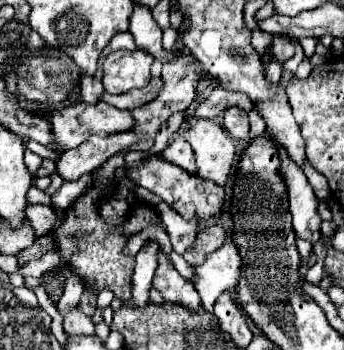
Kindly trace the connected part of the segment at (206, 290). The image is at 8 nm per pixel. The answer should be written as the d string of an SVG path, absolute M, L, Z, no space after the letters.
M228 240L222 248L208 256L208 260L196 266L194 288L202 298L206 312L213 314L214 302L220 292L228 288L236 288L236 280L240 280L242 272L242 256L240 250Z

